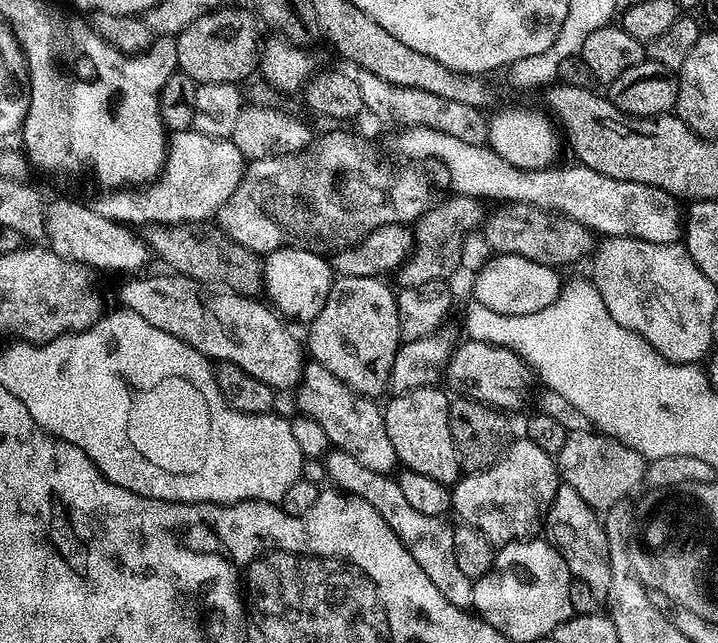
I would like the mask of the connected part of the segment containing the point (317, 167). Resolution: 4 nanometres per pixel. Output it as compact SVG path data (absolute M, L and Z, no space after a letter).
M328 132L321 140L319 137L319 139L315 141L314 150L300 152L297 156L272 156L268 160L251 161L244 169L242 182L238 182L238 190L234 190L234 194L230 194L228 201L220 208L218 213L218 227L234 242L246 246L251 252L257 254L276 251L278 251L276 253L279 253L281 250L291 248L306 248L310 252L331 254L334 252L342 252L345 248L353 248L355 244L359 244L362 238L366 238L366 234L378 230L378 226L386 226L387 224L411 225L413 222L419 220L421 214L428 211L429 207L428 184L414 169L395 168L392 164L384 165L383 162L380 161L379 154L364 141L355 140L348 132Z

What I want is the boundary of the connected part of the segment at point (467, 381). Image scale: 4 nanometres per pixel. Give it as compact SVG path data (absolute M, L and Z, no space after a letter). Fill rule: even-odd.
M468 340L457 347L447 366L449 375L456 384L465 388L467 395L474 400L481 400L492 408L509 410L516 408L524 400L524 387L528 384L530 369L520 356L508 348L494 346L486 342Z

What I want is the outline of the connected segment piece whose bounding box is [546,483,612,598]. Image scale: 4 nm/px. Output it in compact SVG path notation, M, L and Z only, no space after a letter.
M561 483L556 491L552 509L548 512L546 536L556 545L575 579L586 582L586 586L590 586L590 590L594 590L598 598L609 595L612 570L608 565L608 542L601 513L591 508L578 494L578 490L574 490L569 484Z

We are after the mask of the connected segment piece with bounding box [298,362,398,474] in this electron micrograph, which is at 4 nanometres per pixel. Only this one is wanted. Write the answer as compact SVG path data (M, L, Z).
M315 362L305 365L302 381L298 386L299 392L299 411L322 426L333 449L350 454L350 458L358 458L358 462L362 462L366 470L385 474L397 471L398 461L394 454L394 445L391 444L390 438L386 438L384 414L375 399L361 396L353 388L348 388L338 378L334 378L330 370Z

